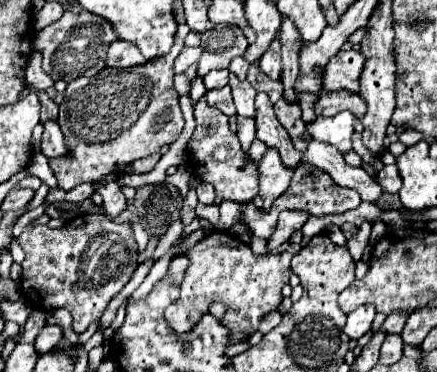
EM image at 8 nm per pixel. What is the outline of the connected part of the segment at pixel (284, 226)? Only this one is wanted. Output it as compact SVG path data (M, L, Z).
M285 210L285 212L281 212L279 220L277 220L277 228L275 228L273 236L267 240L267 250L275 250L283 242L287 242L291 238L291 234L305 224L307 218L309 218L307 212L297 212L297 210Z

